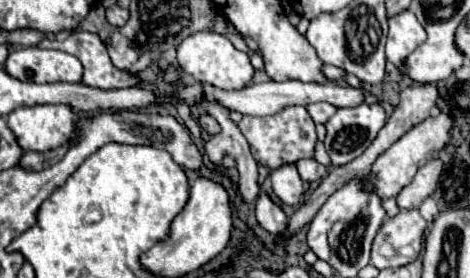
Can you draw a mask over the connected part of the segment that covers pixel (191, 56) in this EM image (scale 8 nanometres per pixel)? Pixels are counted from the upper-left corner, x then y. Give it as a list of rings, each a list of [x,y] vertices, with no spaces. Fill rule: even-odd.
[[[200,31],[184,39],[178,47],[178,63],[180,63],[180,69],[192,79],[200,79],[216,87],[224,87],[226,91],[246,87],[254,77],[254,67],[248,55],[244,51],[238,51],[224,35],[218,35],[212,31]]]

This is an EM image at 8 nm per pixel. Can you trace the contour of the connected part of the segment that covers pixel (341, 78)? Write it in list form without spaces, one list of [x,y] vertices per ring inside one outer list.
[[[326,65],[324,67],[324,75],[328,75],[328,79],[330,81],[336,81],[336,83],[340,83],[340,85],[346,85],[346,71],[344,69],[340,69],[340,67],[334,67],[334,65]]]

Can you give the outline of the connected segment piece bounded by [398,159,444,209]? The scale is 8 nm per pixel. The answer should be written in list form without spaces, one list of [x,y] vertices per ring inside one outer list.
[[[432,159],[424,167],[420,167],[414,181],[398,193],[400,209],[418,209],[422,201],[434,193],[442,175],[442,165],[444,163],[440,159]]]

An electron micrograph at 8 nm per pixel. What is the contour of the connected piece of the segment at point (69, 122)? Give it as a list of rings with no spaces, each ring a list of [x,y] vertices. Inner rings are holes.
[[[66,105],[18,107],[6,115],[22,151],[50,151],[64,145],[74,133],[78,115]]]

